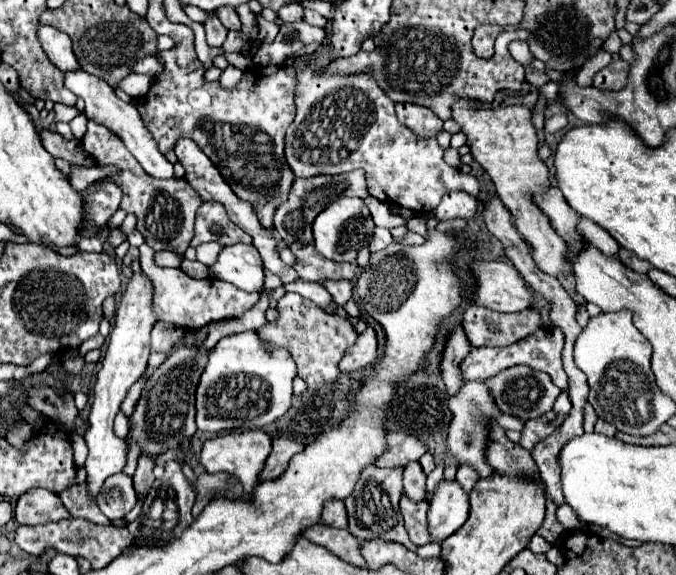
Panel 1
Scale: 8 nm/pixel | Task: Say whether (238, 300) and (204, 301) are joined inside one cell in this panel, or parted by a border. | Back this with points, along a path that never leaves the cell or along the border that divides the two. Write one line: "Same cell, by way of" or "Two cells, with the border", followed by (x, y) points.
Same cell, by way of (223, 313)

